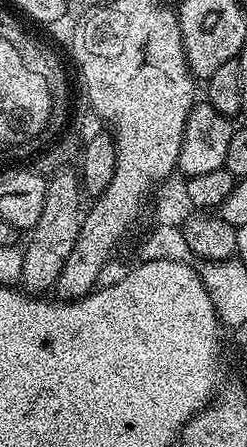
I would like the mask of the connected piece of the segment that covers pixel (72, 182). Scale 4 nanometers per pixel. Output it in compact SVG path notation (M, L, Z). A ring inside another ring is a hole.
M58 169L58 174L46 181L46 196L43 197L43 210L39 220L28 231L29 243L23 246L23 274L20 285L34 296L44 295L44 290L52 291L57 285L59 272L63 272L63 263L75 245L83 217L81 198L83 187L78 175L69 170Z

